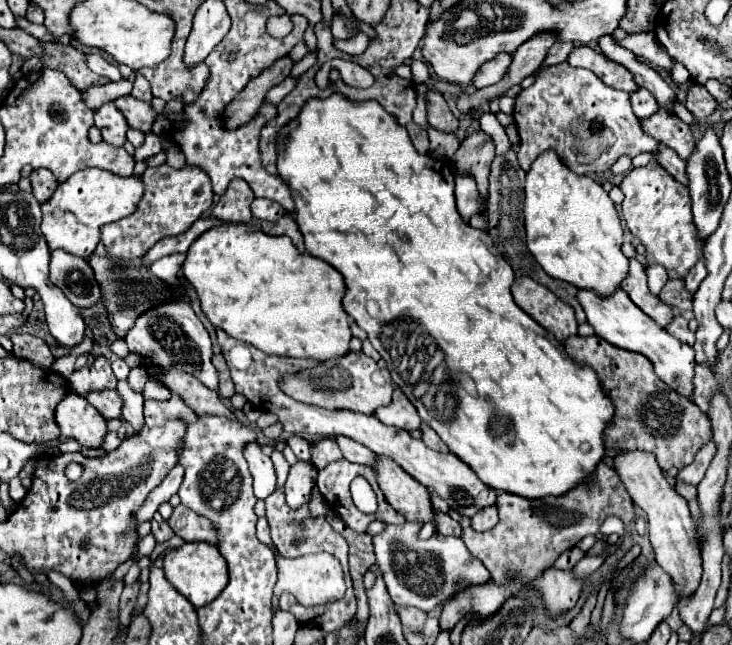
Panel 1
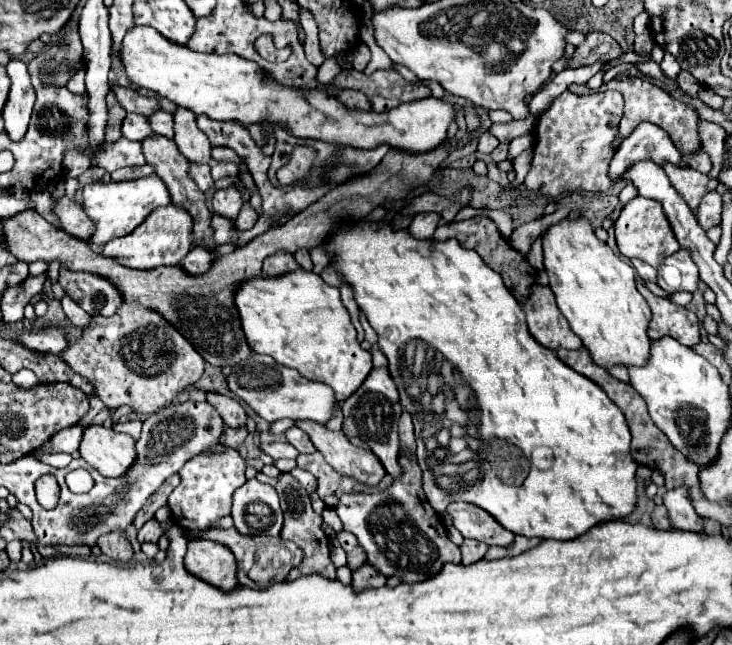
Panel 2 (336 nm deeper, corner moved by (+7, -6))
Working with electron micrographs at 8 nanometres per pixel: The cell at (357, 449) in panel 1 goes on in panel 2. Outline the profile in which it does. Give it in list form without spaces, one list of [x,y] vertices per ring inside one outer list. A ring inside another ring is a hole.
[[[299,427],[287,429],[287,431],[285,431],[285,437],[287,437],[287,441],[289,441],[293,447],[297,447],[299,453],[313,453],[313,451],[315,451],[311,439],[309,439]]]

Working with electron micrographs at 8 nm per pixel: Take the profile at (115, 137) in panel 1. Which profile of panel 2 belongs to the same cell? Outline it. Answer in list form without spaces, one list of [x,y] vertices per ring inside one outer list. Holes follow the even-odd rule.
[[[127,115],[125,121],[123,121],[121,131],[123,131],[123,137],[127,137],[131,141],[143,141],[143,139],[155,135],[149,121],[141,119],[141,115]]]

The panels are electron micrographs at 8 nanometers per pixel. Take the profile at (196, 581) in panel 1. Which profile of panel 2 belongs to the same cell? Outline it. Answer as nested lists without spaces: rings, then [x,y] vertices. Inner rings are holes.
[[[193,539],[187,547],[185,567],[189,573],[205,579],[209,585],[221,591],[231,591],[239,585],[235,555],[221,543]]]

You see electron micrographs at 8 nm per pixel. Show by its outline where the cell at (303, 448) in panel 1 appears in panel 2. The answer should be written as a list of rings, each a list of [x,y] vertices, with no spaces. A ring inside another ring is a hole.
[[[295,467],[295,469],[291,471],[291,475],[297,477],[297,481],[299,481],[303,487],[315,487],[315,477],[313,477],[309,471]]]

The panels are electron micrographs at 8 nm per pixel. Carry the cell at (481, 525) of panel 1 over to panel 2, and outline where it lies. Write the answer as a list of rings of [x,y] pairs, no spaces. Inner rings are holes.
[[[465,539],[463,545],[461,545],[461,555],[463,555],[461,563],[463,563],[463,565],[477,563],[485,553],[487,553],[487,545],[485,545],[485,543],[477,543],[477,541],[473,541],[473,539],[471,539],[471,541]]]

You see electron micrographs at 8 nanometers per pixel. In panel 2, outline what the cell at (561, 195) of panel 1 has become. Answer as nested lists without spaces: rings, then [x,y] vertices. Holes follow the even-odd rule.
[[[583,217],[575,221],[563,219],[561,223],[553,225],[547,233],[543,233],[541,239],[543,239],[545,269],[547,269],[549,285],[555,293],[557,305],[561,313],[565,315],[565,319],[569,321],[573,333],[589,349],[593,363],[603,369],[611,369],[615,365],[623,365],[623,367],[645,365],[649,359],[649,351],[651,351],[651,339],[647,335],[649,321],[651,321],[651,309],[635,287],[635,269],[627,261],[617,257],[603,241],[599,241],[589,221]]]

